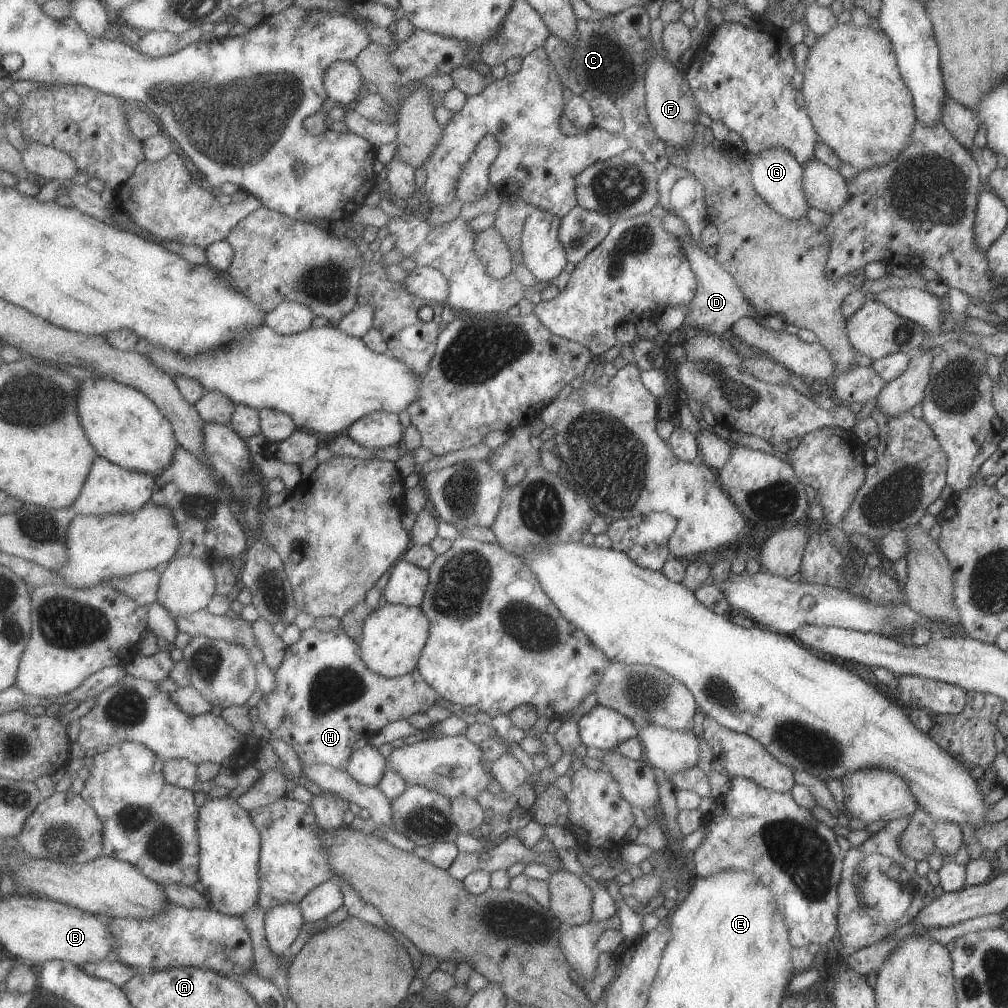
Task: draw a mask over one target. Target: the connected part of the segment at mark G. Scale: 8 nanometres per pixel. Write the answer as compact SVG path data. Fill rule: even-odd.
M781 147L761 151L758 155L745 155L750 164L750 183L755 192L778 215L797 220L806 216L808 204L802 189L802 166L795 157Z

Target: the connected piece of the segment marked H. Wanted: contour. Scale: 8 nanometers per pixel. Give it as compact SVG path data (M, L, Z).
M341 626L330 631L310 628L302 631L300 639L287 647L283 664L276 670L275 688L262 695L254 713L269 731L270 736L290 745L303 766L326 764L348 770L353 746L369 736L381 732L389 722L408 720L417 713L425 713L442 696L425 680L419 668L399 678L387 678L373 672L362 656L360 643L350 637Z

